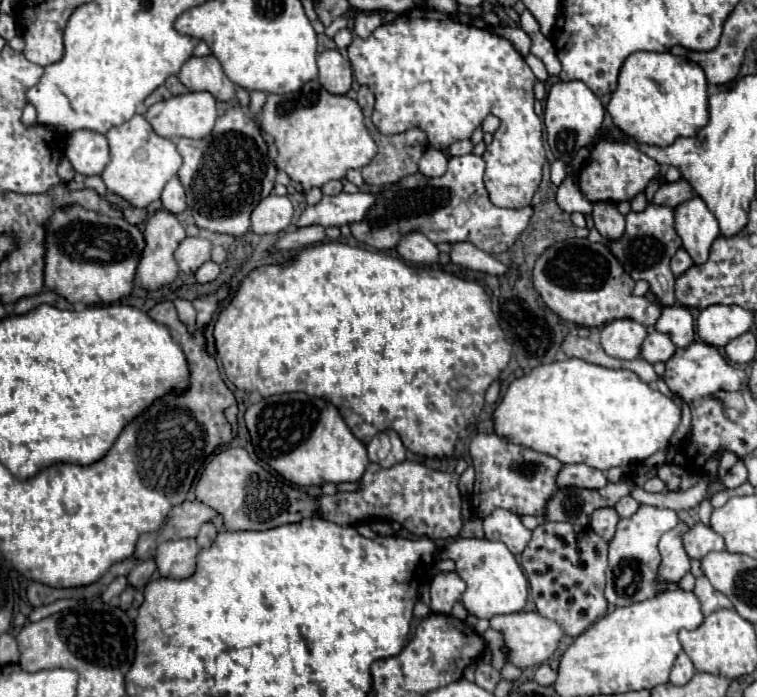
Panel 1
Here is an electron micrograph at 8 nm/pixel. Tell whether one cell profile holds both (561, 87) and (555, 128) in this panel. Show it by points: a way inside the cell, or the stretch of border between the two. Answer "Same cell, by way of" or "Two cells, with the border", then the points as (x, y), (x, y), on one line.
Same cell, by way of (572, 119)

